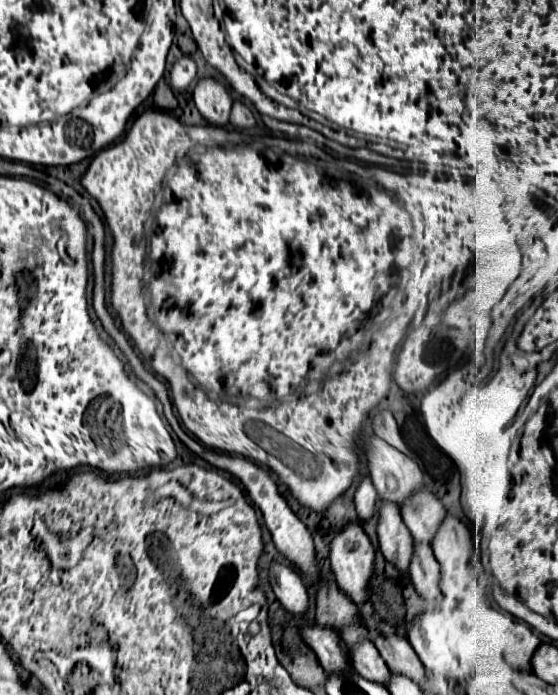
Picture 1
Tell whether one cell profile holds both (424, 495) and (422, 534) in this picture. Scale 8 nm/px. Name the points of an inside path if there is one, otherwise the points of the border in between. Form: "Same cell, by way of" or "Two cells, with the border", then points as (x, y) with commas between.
Same cell, by way of (420, 528)

